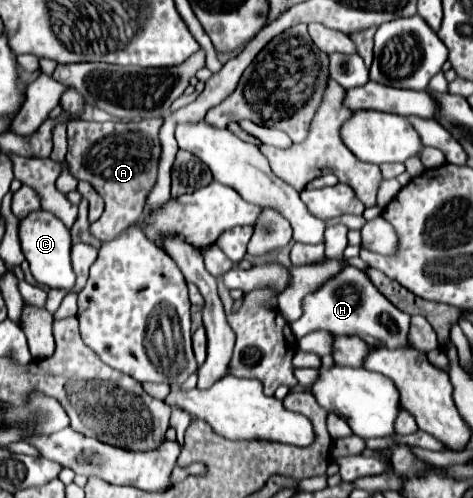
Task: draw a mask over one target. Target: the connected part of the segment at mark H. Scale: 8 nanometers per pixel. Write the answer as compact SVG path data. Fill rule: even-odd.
M344 265L338 275L302 299L302 317L292 325L292 331L298 339L312 331L330 331L334 335L356 335L372 345L402 347L408 345L408 325L408 315L378 291L362 269Z

